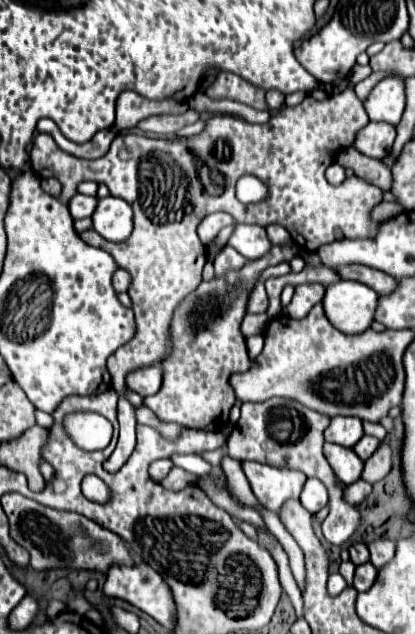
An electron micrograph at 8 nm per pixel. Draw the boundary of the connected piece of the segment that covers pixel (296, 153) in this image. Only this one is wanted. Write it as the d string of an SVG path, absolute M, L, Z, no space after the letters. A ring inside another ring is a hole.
M307 95L303 103L295 107L283 107L279 113L275 113L269 123L253 125L243 121L235 115L215 115L207 121L207 127L193 137L177 137L177 139L149 139L139 135L117 135L111 143L111 149L101 159L77 159L73 155L67 155L61 151L51 135L39 133L35 137L33 149L31 149L31 165L41 177L55 177L63 189L61 199L65 203L77 193L77 185L83 181L95 181L105 183L111 191L111 195L125 199L135 213L135 229L131 237L123 243L109 243L105 241L95 230L80 234L81 239L87 245L99 247L107 251L119 267L127 269L133 277L129 295L133 299L133 311L135 311L135 323L137 331L129 343L125 343L121 349L113 353L107 361L107 369L113 377L113 389L119 395L119 407L117 407L117 419L121 425L117 449L111 453L111 457L105 461L105 471L115 473L125 465L129 455L135 449L135 407L125 397L127 387L127 375L131 371L151 367L155 363L161 363L171 352L171 319L177 309L177 305L197 289L201 283L201 269L207 261L207 251L198 238L193 238L193 231L201 223L203 217L215 211L231 213L237 223L249 223L249 225L271 225L279 223L283 225L293 241L307 251L317 251L321 245L331 243L337 239L337 229L343 233L343 237L367 237L365 233L375 233L377 225L369 219L371 207L381 203L381 189L363 181L361 177L347 177L341 185L333 186L325 179L325 169L335 161L335 155L339 149L345 149L345 143L351 143L351 115L365 115L365 113L349 113L349 109L337 109L337 105L331 105L331 97L315 99L313 95ZM127 147L131 151L131 159L123 161L119 159L119 149ZM251 173L267 183L269 187L269 199L257 205L243 205L235 197L235 183L241 175Z

